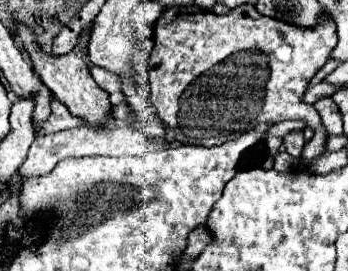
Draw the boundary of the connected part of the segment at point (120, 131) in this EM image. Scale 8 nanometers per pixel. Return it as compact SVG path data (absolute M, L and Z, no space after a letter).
M77 126L71 130L63 130L63 132L55 132L55 134L45 134L45 136L37 136L35 142L29 148L29 156L21 166L21 176L43 176L47 172L51 172L51 168L55 168L57 162L71 158L71 156L139 156L139 154L147 154L147 152L157 152L163 148L171 148L173 140L167 138L149 138L147 134L143 134L137 128L131 126L117 126L113 130L91 130L87 126Z

